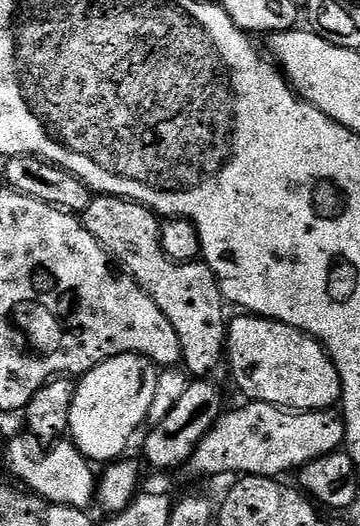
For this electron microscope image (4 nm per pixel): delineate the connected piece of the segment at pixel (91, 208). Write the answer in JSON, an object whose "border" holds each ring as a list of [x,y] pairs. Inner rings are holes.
{"border":[[[95,195],[89,206],[80,213],[80,219],[88,234],[92,234],[92,238],[103,244],[111,257],[146,291],[148,298],[152,298],[152,302],[160,306],[164,318],[172,322],[172,330],[176,330],[176,338],[180,338],[181,363],[185,371],[194,378],[209,377],[210,371],[218,363],[223,363],[228,327],[227,321],[225,319],[222,321],[224,301],[216,274],[212,274],[212,270],[205,262],[179,262],[168,259],[160,242],[162,220],[158,213],[134,200],[125,200],[119,196]]]}

